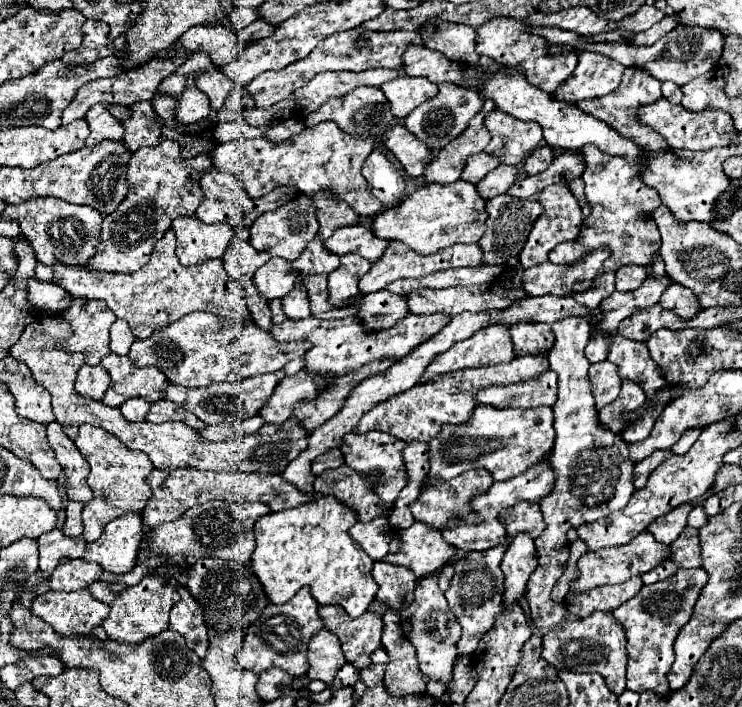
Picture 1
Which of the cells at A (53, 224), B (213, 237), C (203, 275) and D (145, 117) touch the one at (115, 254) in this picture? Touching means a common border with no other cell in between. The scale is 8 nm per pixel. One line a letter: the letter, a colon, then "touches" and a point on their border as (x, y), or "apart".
A: touches (98, 242)
B: touches (178, 216)
C: touches (133, 271)
D: touches (148, 146)

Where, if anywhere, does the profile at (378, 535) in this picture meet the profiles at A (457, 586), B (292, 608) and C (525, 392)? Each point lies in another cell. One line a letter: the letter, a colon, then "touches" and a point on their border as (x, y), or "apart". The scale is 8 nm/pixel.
A: apart
B: apart
C: apart

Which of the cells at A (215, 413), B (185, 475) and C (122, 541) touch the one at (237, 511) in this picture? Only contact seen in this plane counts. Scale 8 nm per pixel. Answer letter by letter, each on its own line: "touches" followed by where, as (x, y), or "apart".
A: apart
B: touches (208, 502)
C: touches (139, 548)

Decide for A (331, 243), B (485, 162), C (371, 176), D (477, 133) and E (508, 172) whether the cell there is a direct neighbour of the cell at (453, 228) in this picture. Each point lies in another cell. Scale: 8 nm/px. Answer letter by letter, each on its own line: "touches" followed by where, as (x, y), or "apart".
A: touches (378, 237)
B: touches (468, 181)
C: touches (395, 204)
D: touches (442, 183)
E: touches (479, 193)

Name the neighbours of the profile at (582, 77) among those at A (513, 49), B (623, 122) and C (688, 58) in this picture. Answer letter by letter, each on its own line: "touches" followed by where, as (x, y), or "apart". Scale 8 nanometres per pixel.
A: touches (569, 75)
B: touches (607, 93)
C: touches (604, 55)

